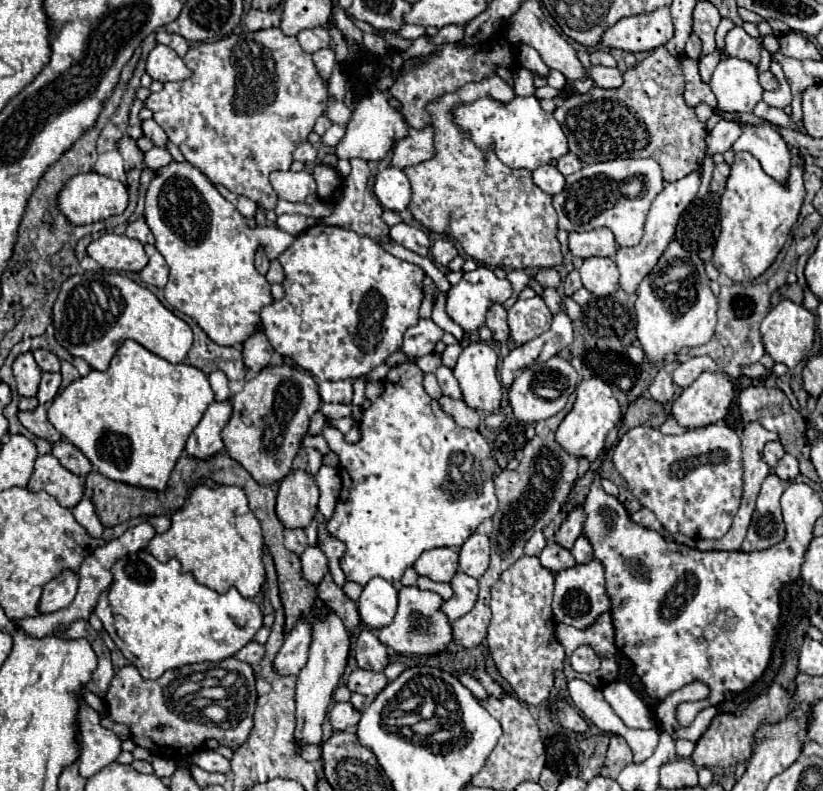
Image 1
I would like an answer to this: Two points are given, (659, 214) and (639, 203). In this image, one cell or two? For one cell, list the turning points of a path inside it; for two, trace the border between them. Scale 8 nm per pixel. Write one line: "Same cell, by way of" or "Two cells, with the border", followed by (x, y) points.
Two cells, with the border (619, 247), (633, 247), (640, 243), (648, 213), (654, 199), (664, 190), (664, 183)

